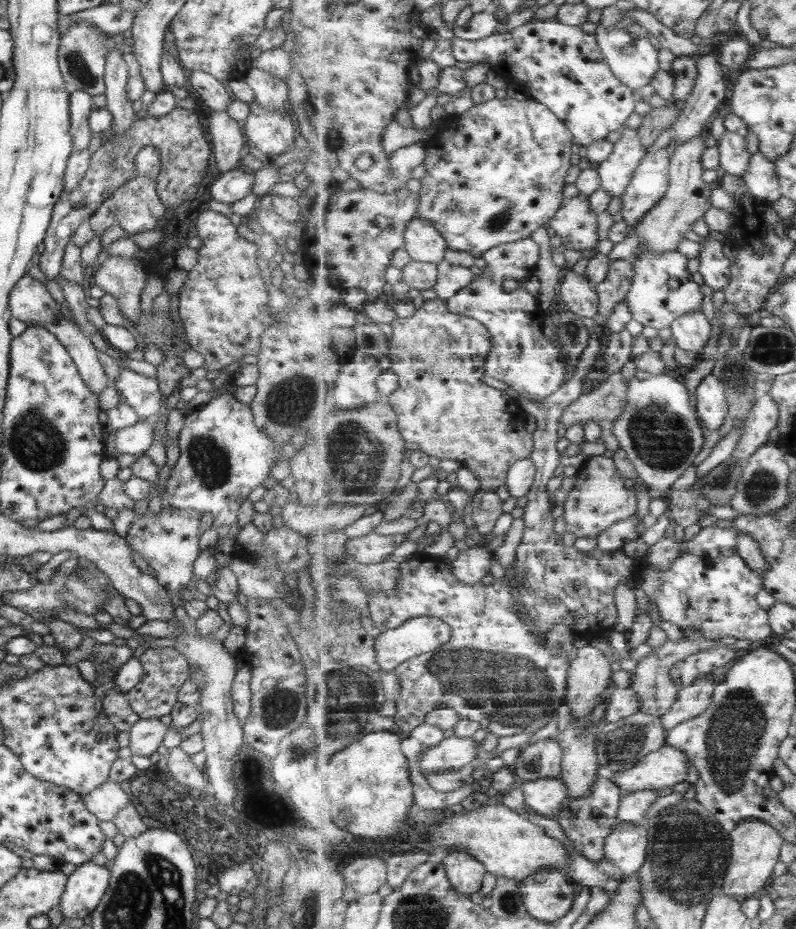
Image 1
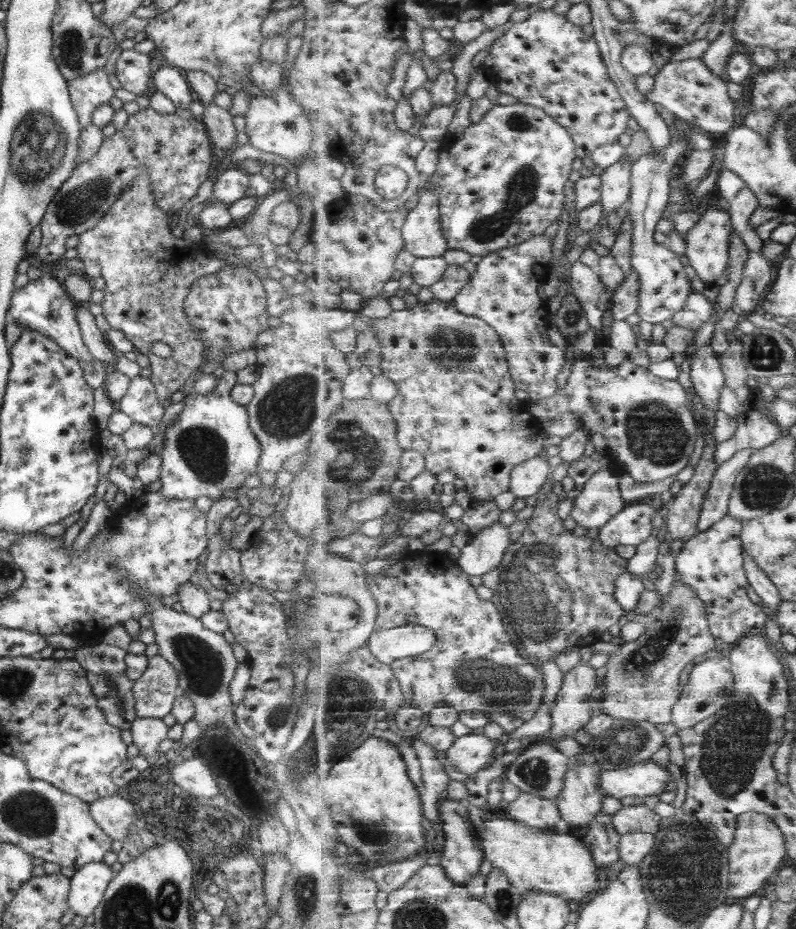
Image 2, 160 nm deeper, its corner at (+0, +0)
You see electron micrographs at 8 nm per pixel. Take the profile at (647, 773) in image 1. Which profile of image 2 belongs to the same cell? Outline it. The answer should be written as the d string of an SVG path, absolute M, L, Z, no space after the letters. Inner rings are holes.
M649 759L624 769L603 770L599 783L604 795L620 799L661 794L669 780L670 770Z

